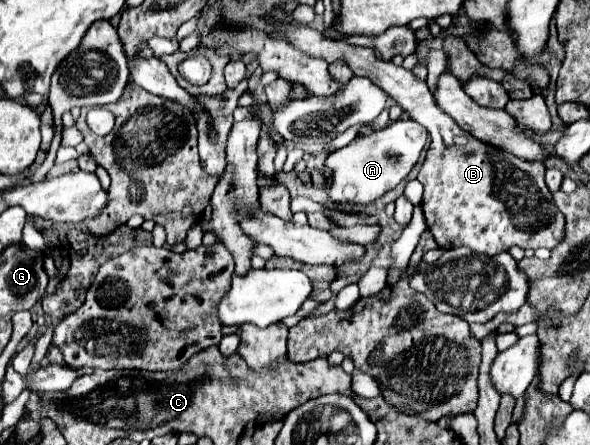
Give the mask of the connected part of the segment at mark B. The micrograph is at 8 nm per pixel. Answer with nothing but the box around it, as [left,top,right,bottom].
[265,16,565,256]

